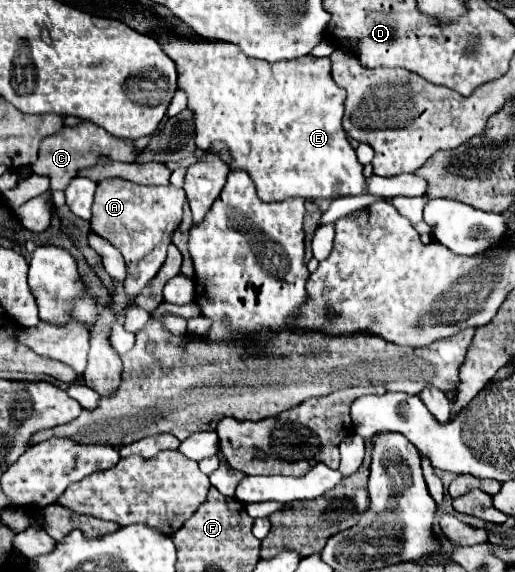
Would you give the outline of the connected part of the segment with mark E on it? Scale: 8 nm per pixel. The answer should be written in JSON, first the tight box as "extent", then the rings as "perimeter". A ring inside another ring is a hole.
{"extent":[156,34,428,202],"perimeter":[[[156,34],[162,50],[174,60],[176,70],[178,70],[178,86],[188,94],[188,108],[194,112],[194,124],[196,124],[196,146],[200,150],[208,150],[212,142],[220,140],[228,146],[230,156],[234,158],[234,168],[246,168],[250,178],[256,184],[256,192],[260,196],[260,200],[264,202],[280,202],[284,198],[290,196],[302,196],[302,198],[338,198],[338,196],[356,196],[356,194],[376,194],[376,196],[384,196],[386,200],[392,200],[394,196],[426,196],[428,190],[428,182],[416,174],[398,174],[396,178],[380,178],[380,176],[372,176],[368,182],[364,182],[364,174],[362,174],[362,164],[356,158],[354,148],[348,142],[346,132],[342,130],[342,116],[344,116],[344,100],[346,94],[342,88],[336,86],[336,82],[332,80],[330,74],[330,58],[312,58],[312,56],[304,56],[304,58],[296,58],[296,60],[280,60],[280,62],[264,62],[258,58],[250,58],[246,56],[238,46],[226,44],[226,42],[196,42],[196,40],[188,40],[184,42],[184,38],[172,38],[172,34]]]}

